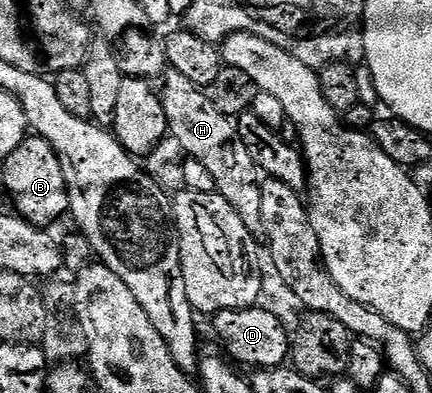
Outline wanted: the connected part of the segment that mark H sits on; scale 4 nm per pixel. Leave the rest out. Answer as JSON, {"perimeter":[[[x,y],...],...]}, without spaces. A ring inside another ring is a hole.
{"perimeter":[[[169,69],[163,75],[159,94],[163,101],[163,113],[167,113],[169,135],[186,152],[188,158],[199,161],[207,173],[211,173],[211,181],[215,181],[217,194],[225,198],[243,217],[243,225],[254,233],[260,232],[262,216],[261,182],[255,161],[251,161],[251,153],[243,146],[243,140],[237,132],[236,122],[230,116],[219,113],[211,101],[208,90],[195,85],[183,73]]]}

